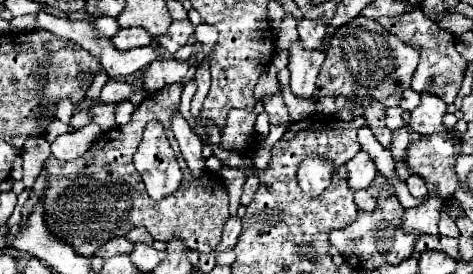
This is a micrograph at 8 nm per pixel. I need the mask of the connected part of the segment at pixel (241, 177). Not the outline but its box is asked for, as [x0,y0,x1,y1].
[220,165,247,216]

